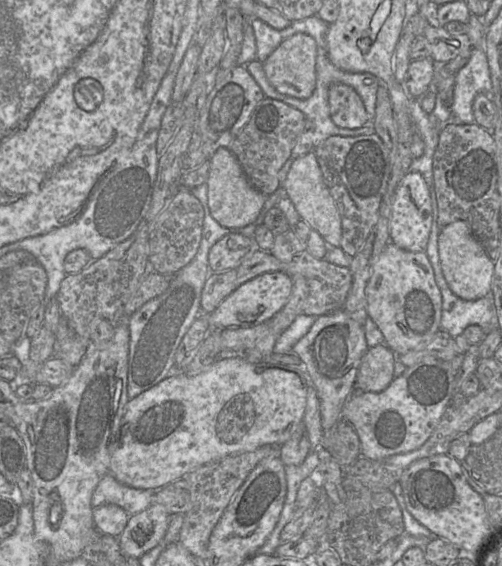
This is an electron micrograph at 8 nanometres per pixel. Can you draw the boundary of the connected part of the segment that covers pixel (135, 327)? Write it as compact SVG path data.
M206 183L191 190L204 209L202 238L196 255L186 266L172 276L170 285L164 293L146 302L128 318L130 332L128 396L130 399L157 385L176 371L176 350L196 317L202 312L200 305L201 294L211 273L208 263L208 253L211 247L219 239L231 232L253 238L257 226L262 224L266 213L276 206L280 199L286 196L285 189L281 185L273 194L266 197L263 208L253 223L239 228L226 228L212 217L208 206L207 191Z

